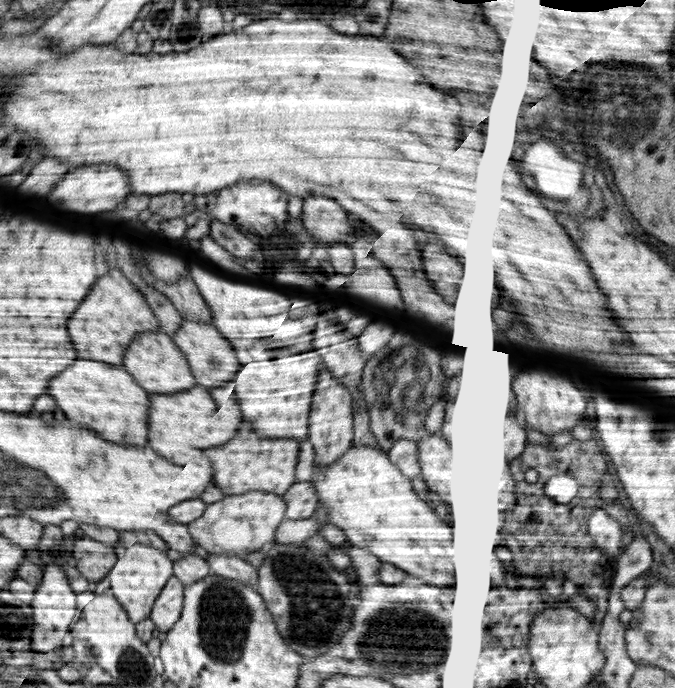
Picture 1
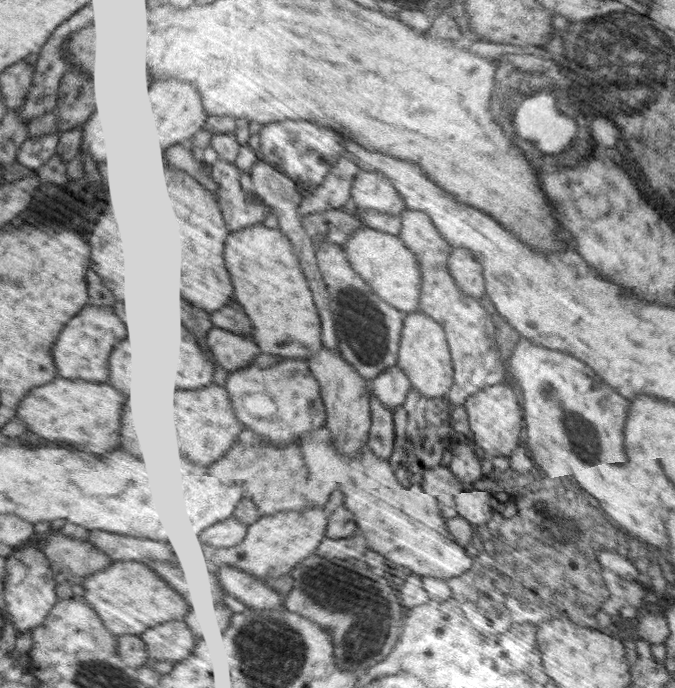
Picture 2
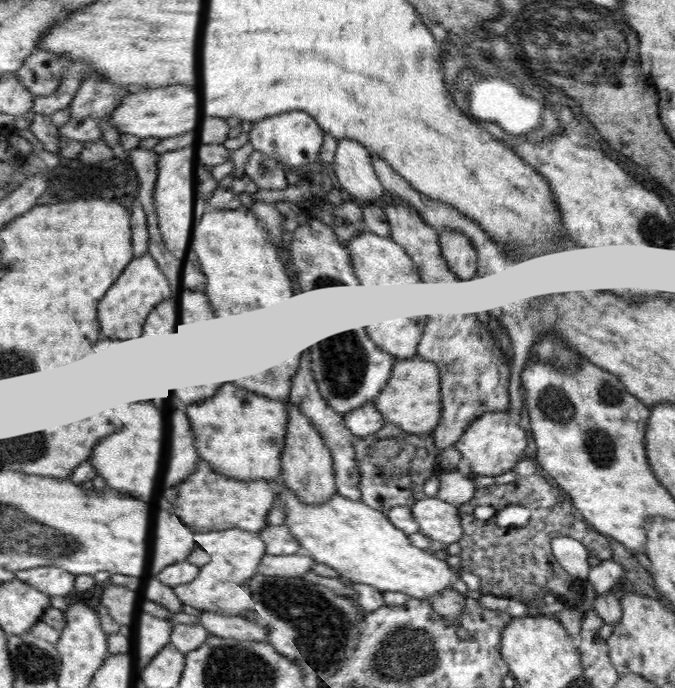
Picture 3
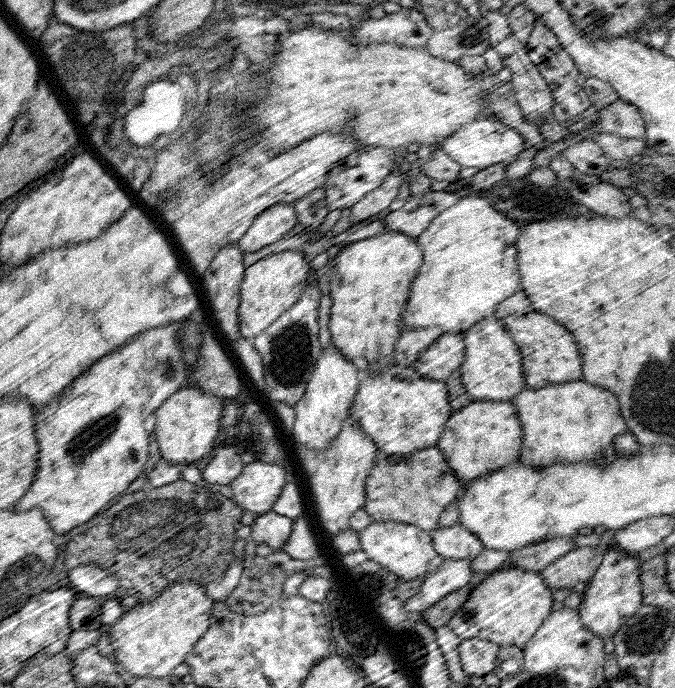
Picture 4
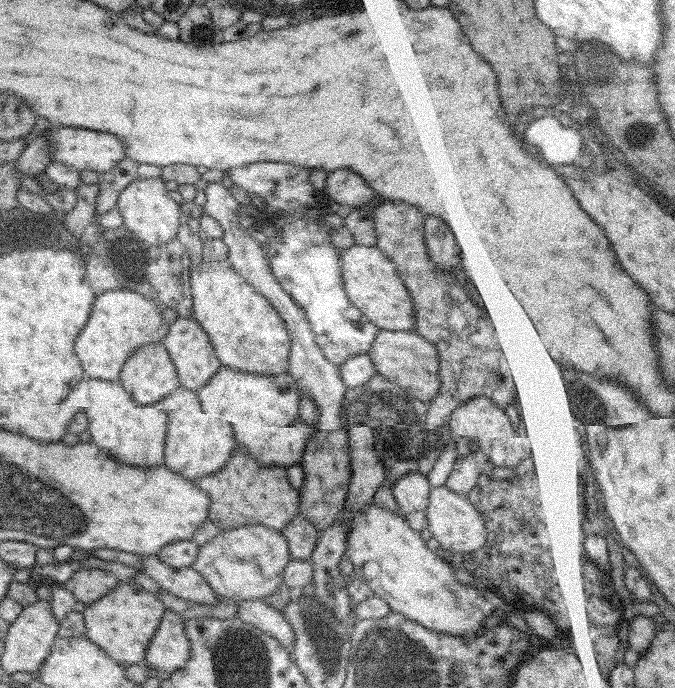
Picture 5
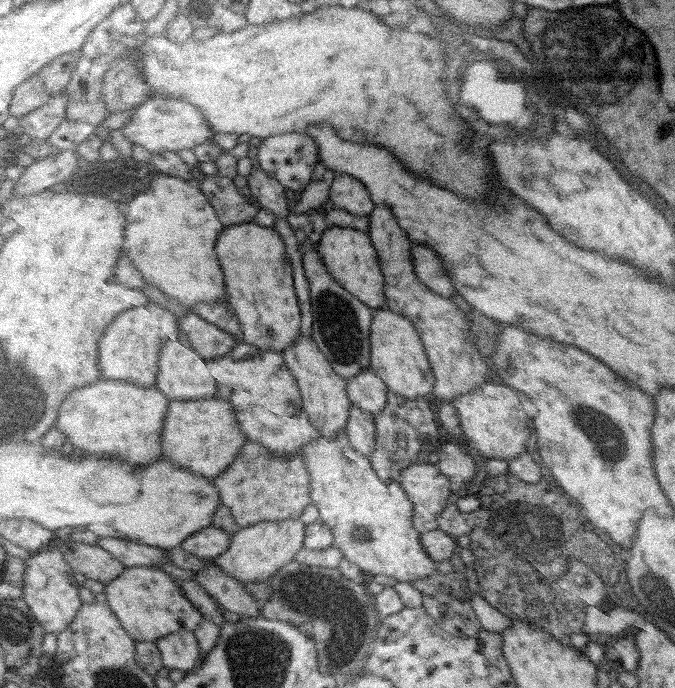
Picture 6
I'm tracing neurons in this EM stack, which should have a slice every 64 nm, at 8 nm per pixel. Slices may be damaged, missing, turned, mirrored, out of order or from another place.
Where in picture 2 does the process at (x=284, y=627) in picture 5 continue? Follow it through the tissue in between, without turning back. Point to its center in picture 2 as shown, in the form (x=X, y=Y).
(x=249, y=589)

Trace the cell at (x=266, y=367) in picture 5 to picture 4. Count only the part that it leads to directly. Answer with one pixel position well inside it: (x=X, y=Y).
(x=369, y=284)

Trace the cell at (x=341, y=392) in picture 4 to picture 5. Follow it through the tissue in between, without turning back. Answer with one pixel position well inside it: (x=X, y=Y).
(x=323, y=494)

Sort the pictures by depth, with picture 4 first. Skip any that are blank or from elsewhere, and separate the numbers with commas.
4, 6, 2, 3, 1, 5

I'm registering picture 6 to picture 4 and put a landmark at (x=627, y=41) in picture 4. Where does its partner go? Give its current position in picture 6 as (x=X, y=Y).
(x=32, y=10)

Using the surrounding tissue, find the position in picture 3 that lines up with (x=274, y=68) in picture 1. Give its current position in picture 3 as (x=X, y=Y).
(x=316, y=11)

